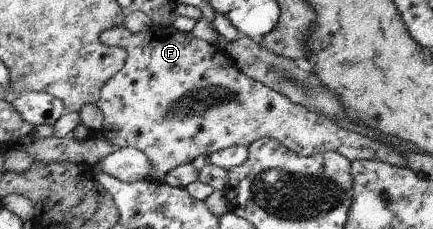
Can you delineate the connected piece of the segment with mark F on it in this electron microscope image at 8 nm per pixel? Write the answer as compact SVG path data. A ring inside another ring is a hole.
M154 24L146 32L137 33L130 32L125 26L115 26L101 32L99 39L106 46L126 51L122 70L108 79L100 93L97 105L105 117L101 130L110 144L120 149L134 147L146 154L154 168L150 179L163 181L171 170L192 163L198 156L209 156L231 146L248 147L261 138L279 140L286 148L306 157L334 151L350 161L375 160L406 168L406 158L399 147L391 148L388 143L344 130L328 117L310 111L302 104L294 104L284 94L246 76L216 47L192 33Z

